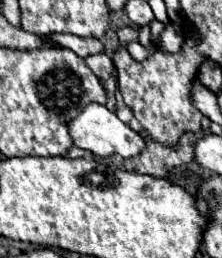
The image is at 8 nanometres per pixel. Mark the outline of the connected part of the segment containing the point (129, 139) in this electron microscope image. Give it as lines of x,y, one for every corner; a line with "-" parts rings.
90,103
74,121
70,121
68,131
76,147
90,151
98,159
108,159
114,153
118,153
122,159
130,159
144,149
144,141
140,139
140,135
130,125
122,123
116,117
116,113
108,111
104,105
98,105
98,103

